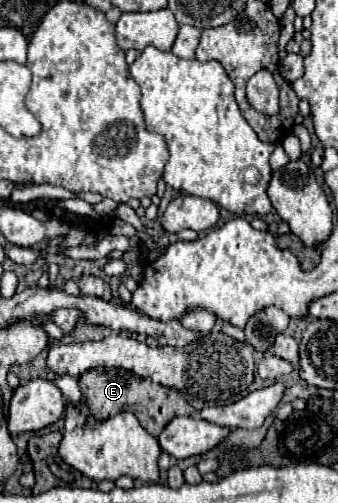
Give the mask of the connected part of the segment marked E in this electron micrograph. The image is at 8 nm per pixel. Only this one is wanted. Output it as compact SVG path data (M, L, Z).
M92 368L80 376L80 390L86 398L90 412L98 420L106 420L120 412L134 412L138 422L144 430L148 430L152 436L158 436L162 428L176 416L190 416L194 414L194 408L184 400L184 396L178 390L154 384L150 378L138 378L136 374L130 374L128 370L98 370Z

